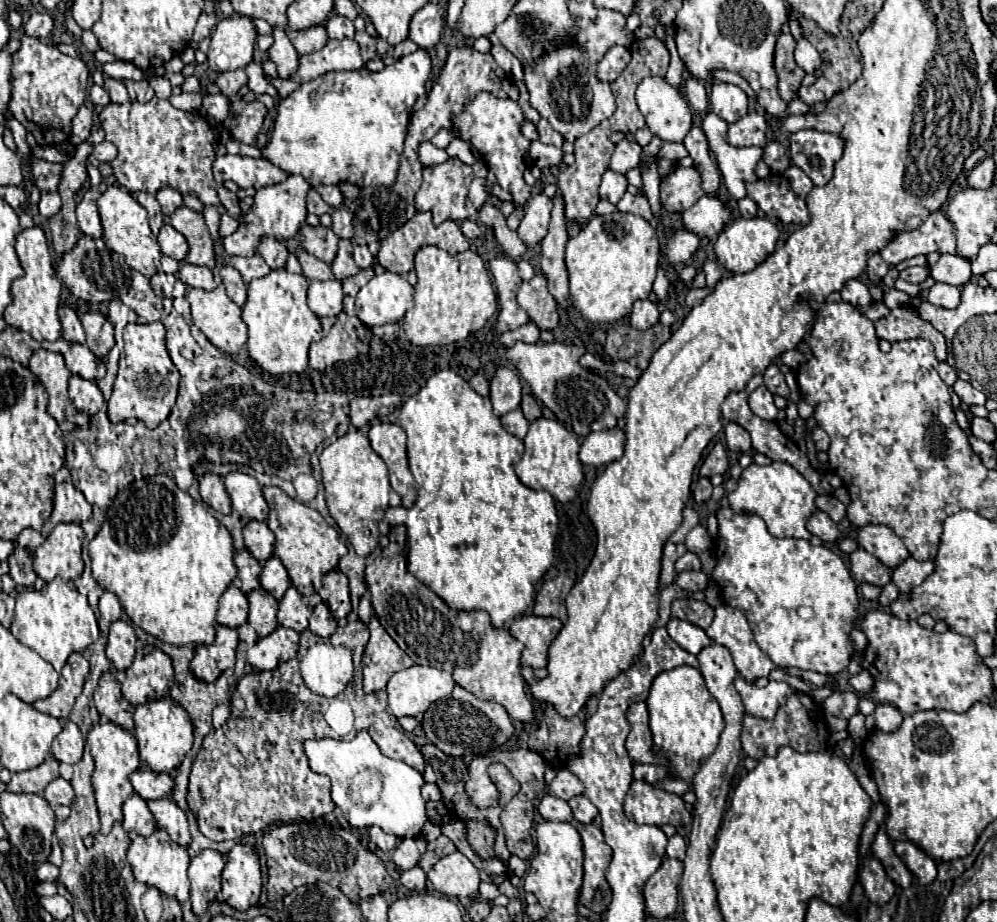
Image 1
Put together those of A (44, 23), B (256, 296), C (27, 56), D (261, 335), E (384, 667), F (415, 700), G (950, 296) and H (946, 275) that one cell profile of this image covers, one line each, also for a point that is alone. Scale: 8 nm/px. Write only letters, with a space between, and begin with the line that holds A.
A
B D
C
E
F
G
H

